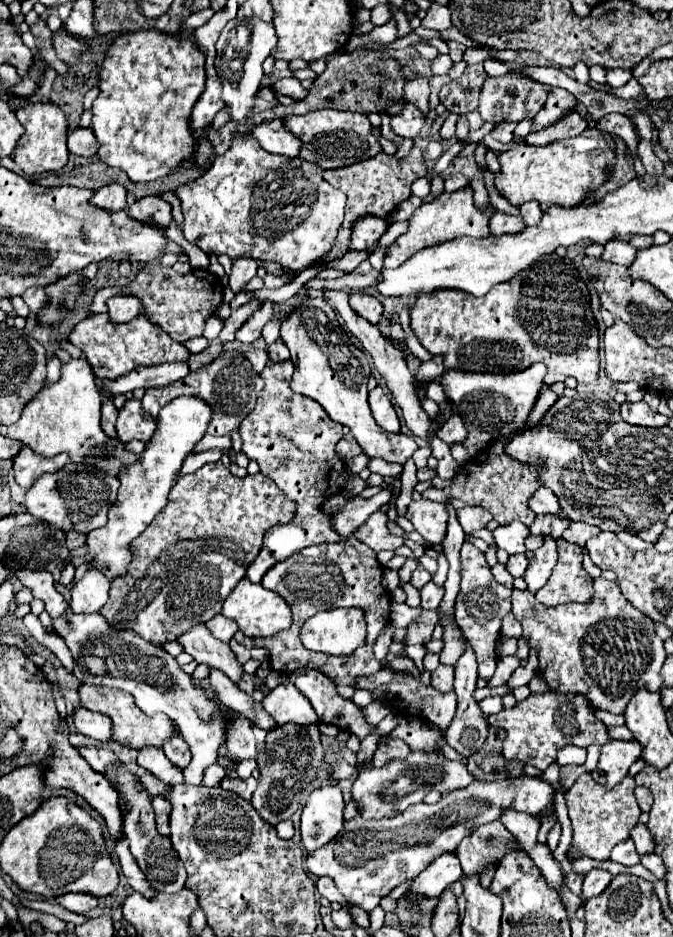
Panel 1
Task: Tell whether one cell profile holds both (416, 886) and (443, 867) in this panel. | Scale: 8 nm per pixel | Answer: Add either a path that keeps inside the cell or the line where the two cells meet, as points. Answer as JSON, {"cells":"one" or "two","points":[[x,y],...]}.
{"cells":"one","points":[[429,877]]}

